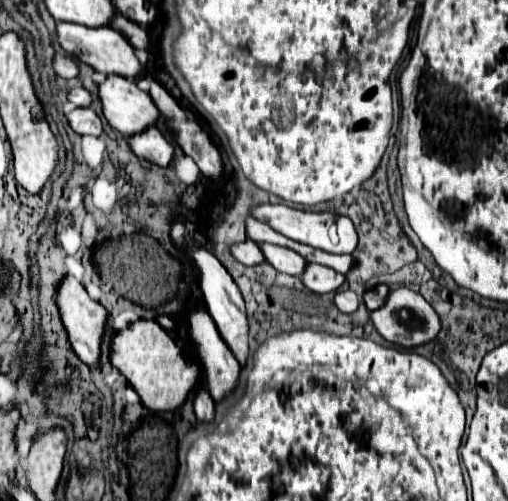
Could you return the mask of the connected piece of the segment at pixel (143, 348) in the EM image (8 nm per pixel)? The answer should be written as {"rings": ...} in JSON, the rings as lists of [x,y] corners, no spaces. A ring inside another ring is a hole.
{"rings":[[[138,320],[128,330],[118,332],[112,342],[110,360],[112,366],[118,368],[130,386],[140,394],[144,406],[152,412],[172,412],[180,408],[202,376],[200,364],[186,358],[184,350],[154,320]]]}

